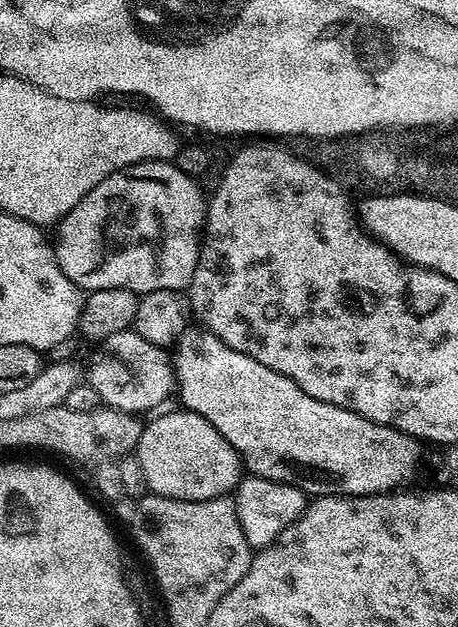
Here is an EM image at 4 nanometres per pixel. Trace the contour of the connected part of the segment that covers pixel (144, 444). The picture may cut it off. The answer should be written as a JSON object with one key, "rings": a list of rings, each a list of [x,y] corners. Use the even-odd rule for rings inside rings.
{"rings":[[[175,409],[175,413],[158,417],[151,425],[143,424],[136,456],[144,471],[147,490],[159,497],[181,501],[207,501],[227,496],[238,488],[244,476],[242,458],[208,419],[189,409]]]}

